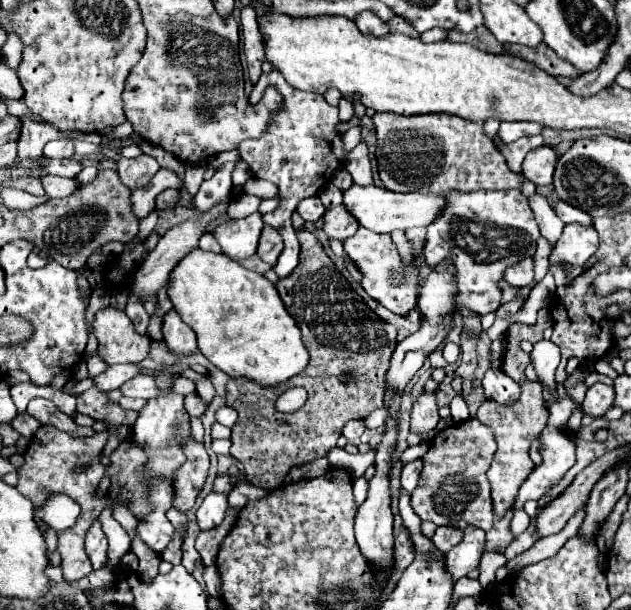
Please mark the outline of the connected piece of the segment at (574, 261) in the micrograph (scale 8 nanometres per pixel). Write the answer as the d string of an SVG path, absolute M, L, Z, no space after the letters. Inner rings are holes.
M577 223L565 225L563 235L559 237L555 251L551 253L551 263L567 261L575 267L581 267L589 257L599 249L599 237L593 227L583 227Z

